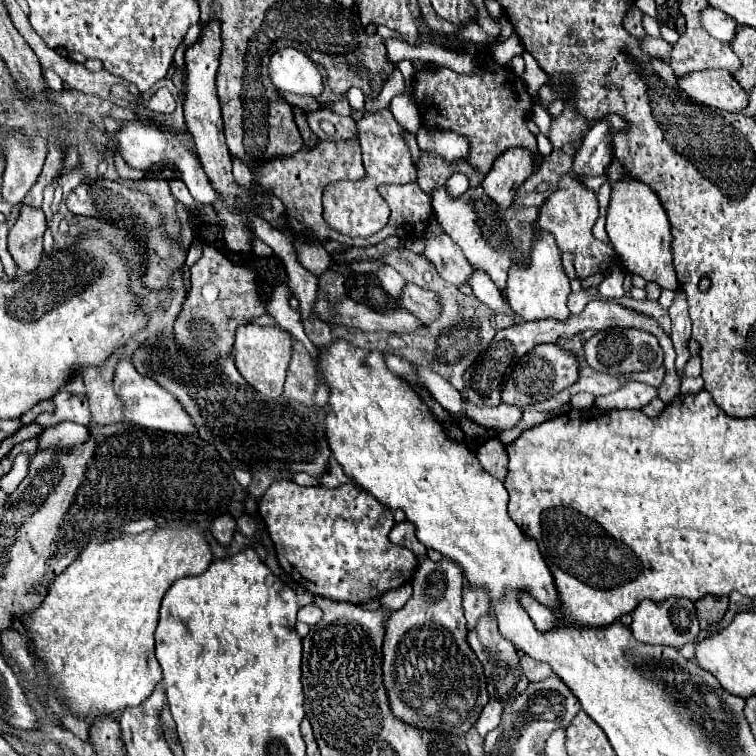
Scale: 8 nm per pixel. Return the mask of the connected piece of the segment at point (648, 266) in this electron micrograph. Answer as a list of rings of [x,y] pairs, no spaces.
[[[621,180],[611,184],[611,202],[607,210],[607,234],[615,246],[615,252],[625,270],[639,274],[647,282],[655,282],[661,288],[679,288],[673,258],[671,258],[671,226],[665,216],[665,208],[655,192],[639,180]]]

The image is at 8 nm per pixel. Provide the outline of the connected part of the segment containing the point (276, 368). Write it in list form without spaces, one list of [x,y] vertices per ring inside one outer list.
[[[243,324],[235,332],[233,344],[233,360],[237,370],[245,376],[245,380],[261,394],[279,398],[283,394],[285,372],[291,360],[291,336],[279,326],[255,326]]]

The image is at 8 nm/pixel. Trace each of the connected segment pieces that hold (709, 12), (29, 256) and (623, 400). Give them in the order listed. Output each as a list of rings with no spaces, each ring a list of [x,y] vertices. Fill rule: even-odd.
[[[711,6],[703,12],[701,20],[703,20],[703,28],[707,28],[707,32],[711,32],[711,36],[715,36],[717,40],[731,42],[737,34],[737,22],[725,12],[715,10]]]
[[[23,206],[15,226],[9,230],[9,252],[23,272],[33,272],[39,266],[45,228],[43,210]]]
[[[629,380],[617,392],[607,396],[597,396],[595,406],[601,410],[641,410],[655,396],[657,396],[657,388]]]

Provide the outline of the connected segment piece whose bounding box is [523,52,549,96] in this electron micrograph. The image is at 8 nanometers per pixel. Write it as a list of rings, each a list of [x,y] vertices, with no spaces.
[[[523,52],[523,60],[525,60],[523,82],[527,84],[527,90],[531,90],[533,96],[535,96],[537,90],[539,90],[539,86],[543,86],[545,82],[549,82],[549,76],[541,70],[541,66],[537,64],[537,60],[529,52]]]

